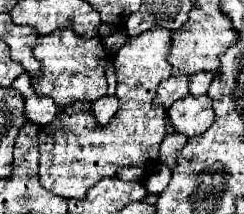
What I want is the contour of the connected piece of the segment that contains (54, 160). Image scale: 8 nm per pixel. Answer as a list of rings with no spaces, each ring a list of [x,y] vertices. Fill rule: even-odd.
[[[152,28],[146,30],[144,34],[136,38],[128,38],[128,42],[116,52],[114,56],[114,66],[116,66],[116,78],[118,78],[118,88],[116,88],[116,98],[120,100],[120,108],[116,116],[110,120],[108,126],[98,126],[94,120],[94,114],[90,110],[80,111],[74,116],[66,116],[60,112],[54,122],[48,126],[40,128],[40,184],[54,192],[56,196],[62,198],[84,198],[86,192],[98,184],[106,176],[114,176],[118,166],[152,166],[158,160],[158,146],[162,138],[166,136],[166,108],[154,106],[154,96],[156,88],[164,78],[172,76],[170,64],[168,64],[168,54],[170,54],[170,42],[172,42],[172,32],[166,28]]]

